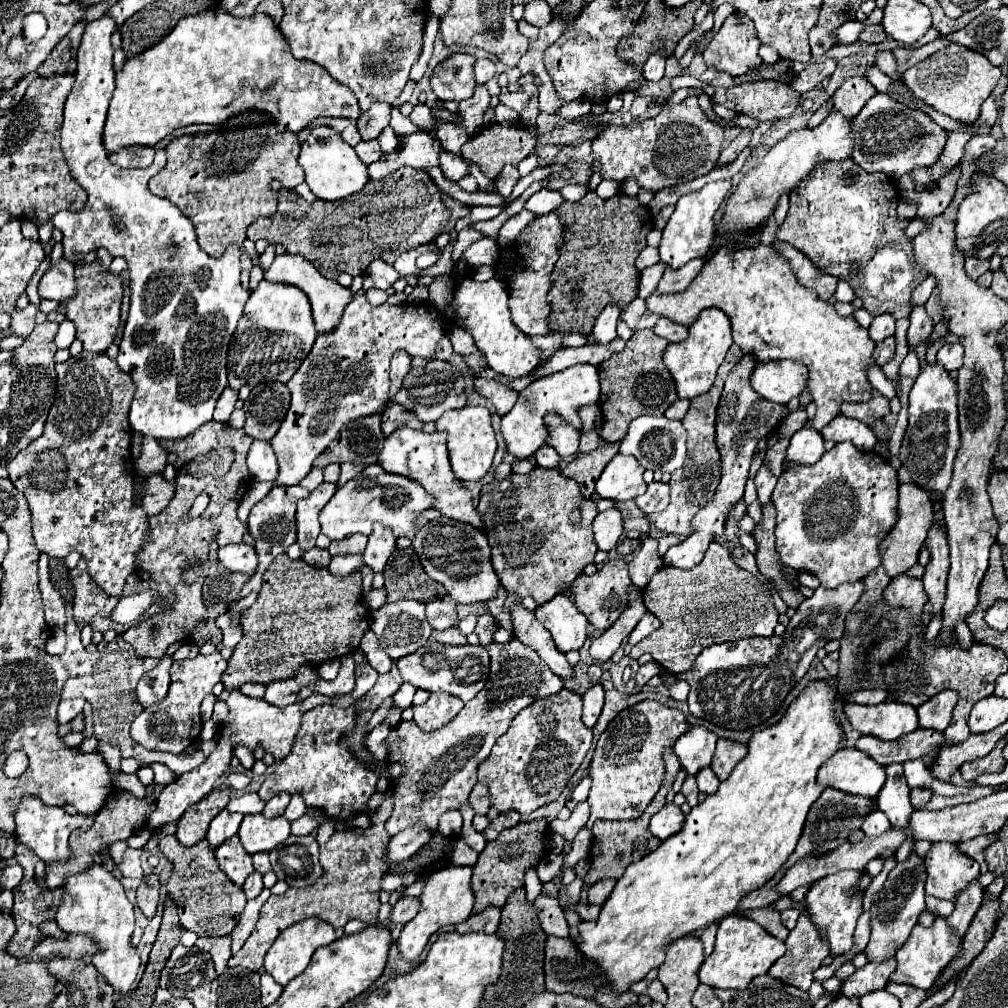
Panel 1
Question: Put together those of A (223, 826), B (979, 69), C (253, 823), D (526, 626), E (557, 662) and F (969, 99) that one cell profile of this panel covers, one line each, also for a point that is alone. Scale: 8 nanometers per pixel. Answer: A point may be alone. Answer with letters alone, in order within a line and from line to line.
A
B F
C
D E

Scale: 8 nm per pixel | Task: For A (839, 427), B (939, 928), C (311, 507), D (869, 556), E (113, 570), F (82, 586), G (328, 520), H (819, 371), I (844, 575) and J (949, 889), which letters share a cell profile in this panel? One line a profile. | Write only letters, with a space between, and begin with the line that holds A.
A
B
C
D I
E
F
G
H
J

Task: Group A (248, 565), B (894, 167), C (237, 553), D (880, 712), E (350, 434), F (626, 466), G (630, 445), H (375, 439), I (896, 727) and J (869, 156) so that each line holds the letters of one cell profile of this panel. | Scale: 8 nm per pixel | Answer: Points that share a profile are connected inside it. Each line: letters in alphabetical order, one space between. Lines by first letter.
A C
B J
D I
E H
F
G

